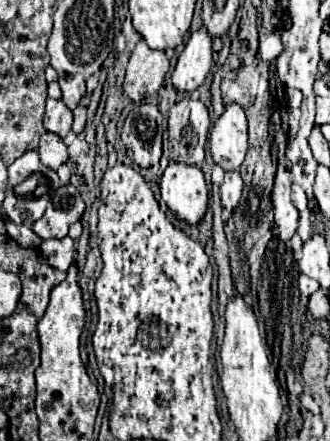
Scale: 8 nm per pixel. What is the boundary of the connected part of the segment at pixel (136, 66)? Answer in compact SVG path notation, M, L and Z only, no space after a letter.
M141 39L129 57L123 93L131 101L139 103L145 97L157 93L167 71L169 71L169 59L165 51L153 51L147 47L145 39Z

